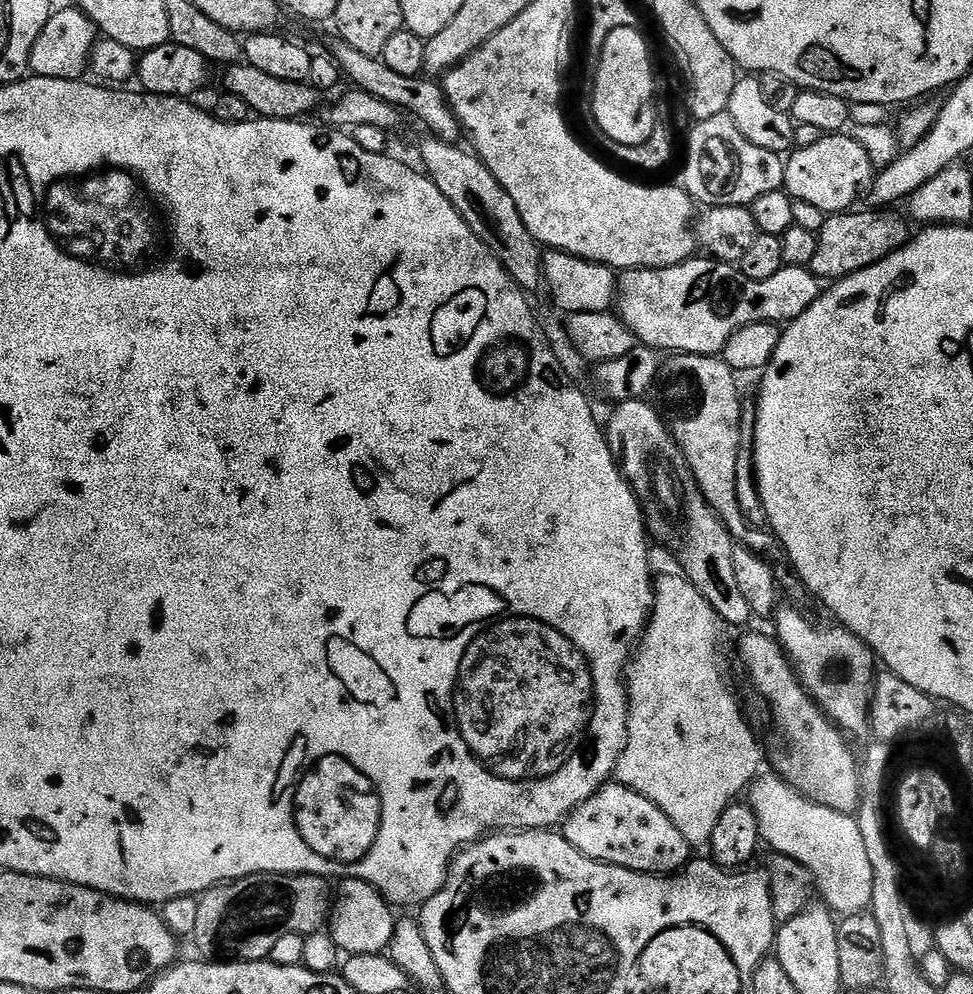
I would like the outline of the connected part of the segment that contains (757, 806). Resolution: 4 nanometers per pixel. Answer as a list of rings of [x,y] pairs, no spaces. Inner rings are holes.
[[[775,774],[757,776],[746,789],[746,803],[758,822],[761,841],[769,844],[772,852],[780,852],[801,864],[809,877],[816,879],[824,895],[823,903],[833,913],[855,916],[871,905],[874,870],[855,815],[818,806]]]

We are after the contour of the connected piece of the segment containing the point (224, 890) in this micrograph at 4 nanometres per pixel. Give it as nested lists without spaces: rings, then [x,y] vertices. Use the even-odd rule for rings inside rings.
[[[263,872],[253,876],[243,876],[237,880],[226,880],[198,896],[198,926],[194,943],[205,952],[205,957],[219,958],[224,962],[267,961],[274,945],[285,934],[312,936],[325,931],[334,908],[329,881],[323,876],[288,876],[285,872]]]

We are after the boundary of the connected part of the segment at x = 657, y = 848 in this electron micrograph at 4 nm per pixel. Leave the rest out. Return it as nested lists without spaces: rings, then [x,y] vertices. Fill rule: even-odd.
[[[619,782],[605,784],[585,804],[569,812],[562,835],[584,856],[635,872],[671,874],[690,856],[689,844],[658,805]]]

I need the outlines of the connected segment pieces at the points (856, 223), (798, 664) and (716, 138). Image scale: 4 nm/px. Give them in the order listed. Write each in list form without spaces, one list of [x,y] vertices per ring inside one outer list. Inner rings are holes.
[[[864,208],[862,212],[856,211],[833,213],[825,217],[818,233],[818,251],[808,267],[821,281],[835,282],[868,265],[876,264],[882,257],[908,242],[910,231],[895,209]]]
[[[781,607],[775,613],[774,636],[788,655],[800,685],[841,732],[852,738],[867,733],[870,728],[872,685],[878,675],[876,656],[870,648],[864,647],[849,628],[820,628],[816,636],[812,636],[811,630],[807,628],[807,618],[796,609],[799,607],[788,607],[792,608]]]
[[[727,114],[699,121],[688,136],[688,161],[682,187],[700,206],[751,206],[762,194],[784,188],[785,157],[762,146],[754,146],[734,126]]]

